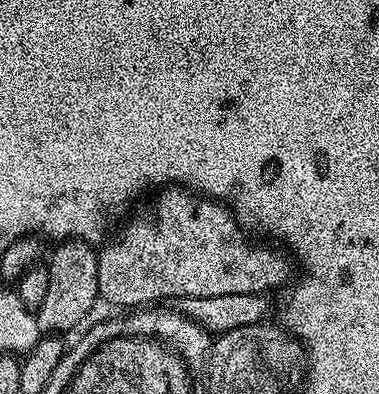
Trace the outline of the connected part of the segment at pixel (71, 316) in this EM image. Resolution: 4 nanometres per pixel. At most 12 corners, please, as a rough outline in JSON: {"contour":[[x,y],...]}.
{"contour":[[91,242],[55,244],[39,334],[66,335],[99,301]]}

